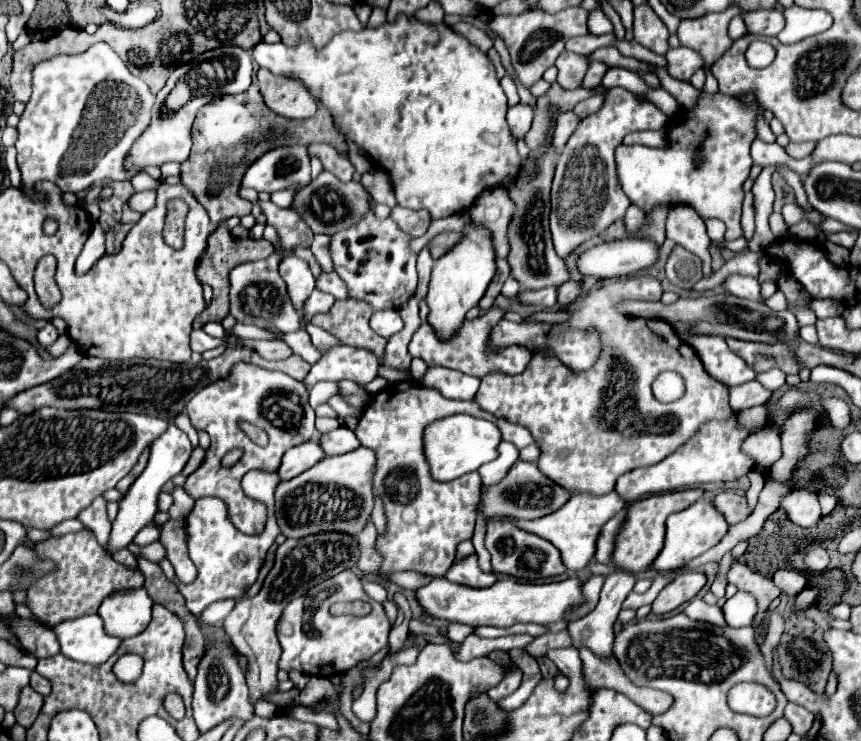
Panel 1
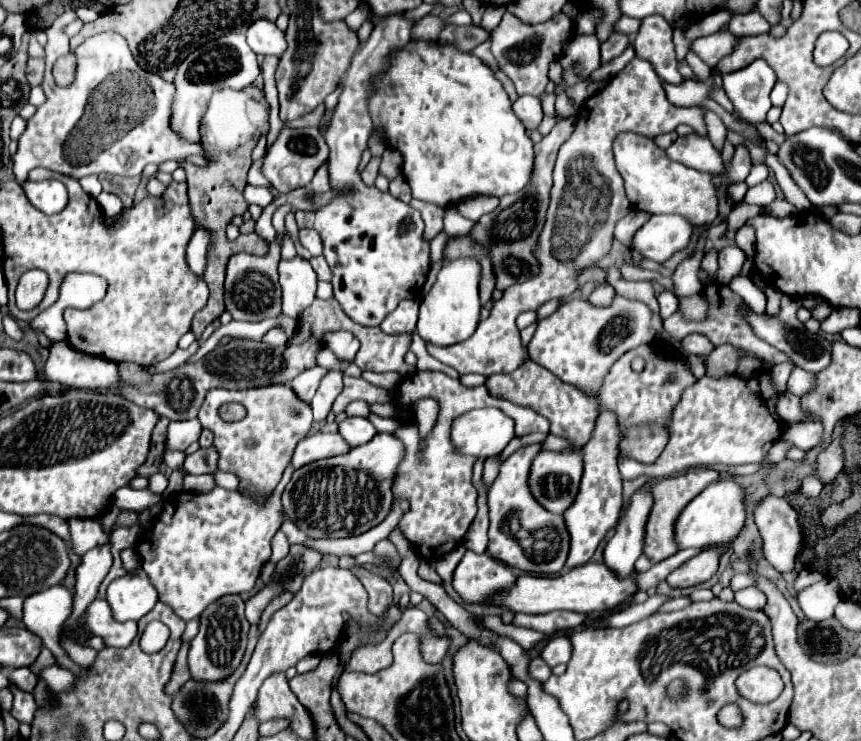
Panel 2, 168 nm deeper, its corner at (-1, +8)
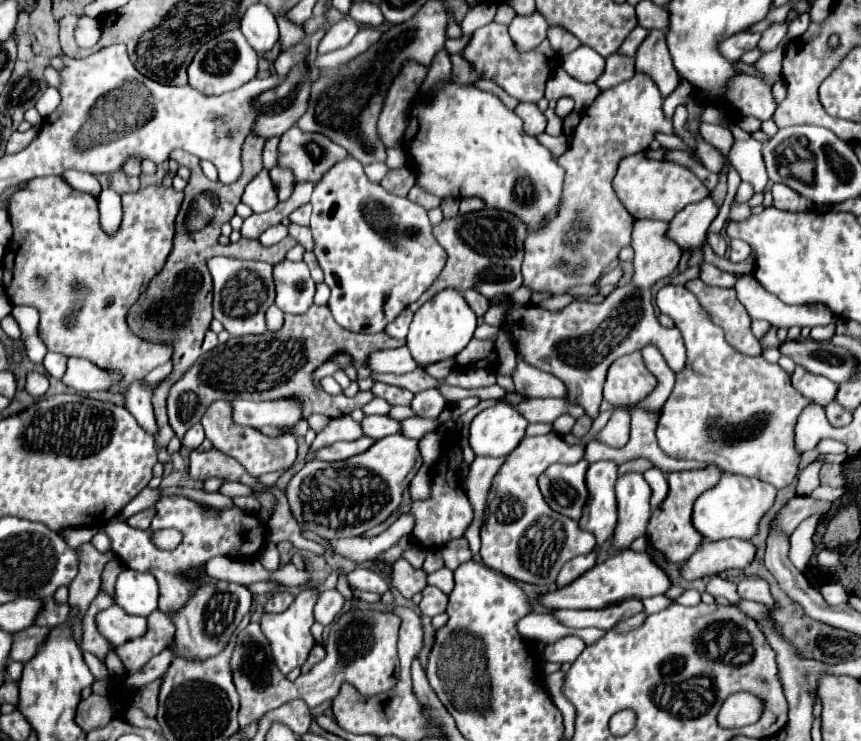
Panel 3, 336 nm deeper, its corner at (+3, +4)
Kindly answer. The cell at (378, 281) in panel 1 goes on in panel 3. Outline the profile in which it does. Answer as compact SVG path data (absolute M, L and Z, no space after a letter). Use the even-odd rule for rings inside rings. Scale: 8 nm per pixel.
M353 156L339 160L317 184L311 196L311 232L315 240L315 256L325 272L325 284L331 288L329 310L339 326L351 332L375 334L383 332L403 308L415 302L439 276L445 266L445 250L437 244L427 212L407 198L389 194L379 184L371 184L363 172L363 164Z

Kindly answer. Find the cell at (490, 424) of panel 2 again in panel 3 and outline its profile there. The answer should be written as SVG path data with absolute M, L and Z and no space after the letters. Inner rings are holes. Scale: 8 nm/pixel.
M507 404L479 412L469 426L469 446L477 456L509 456L521 442L527 420Z

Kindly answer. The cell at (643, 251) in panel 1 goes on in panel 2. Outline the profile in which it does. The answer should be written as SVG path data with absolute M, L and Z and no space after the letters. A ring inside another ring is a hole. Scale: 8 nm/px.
M679 214L651 216L649 222L635 234L633 250L641 252L649 260L663 264L689 244L693 228L695 226Z

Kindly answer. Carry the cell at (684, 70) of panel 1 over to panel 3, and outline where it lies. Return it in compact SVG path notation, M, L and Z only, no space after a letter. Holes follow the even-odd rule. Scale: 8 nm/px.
M739 32L729 36L727 40L723 40L723 44L719 46L721 56L725 56L727 60L739 60L745 52L753 50L759 42L759 34L749 34L749 32Z

